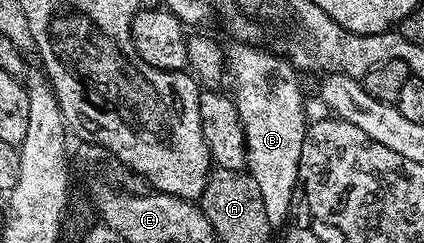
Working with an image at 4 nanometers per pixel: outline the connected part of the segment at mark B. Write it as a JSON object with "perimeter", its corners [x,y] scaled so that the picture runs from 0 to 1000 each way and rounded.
{"perimeter":[[[552,177],[538,202],[538,317],[552,329],[547,395],[580,560],[587,720],[604,737],[604,770],[613,770],[613,802],[623,802],[632,918],[639,934],[665,934],[682,914],[693,856],[708,605],[726,510],[726,399],[712,387],[705,288],[653,214],[634,214],[590,177]]]}

